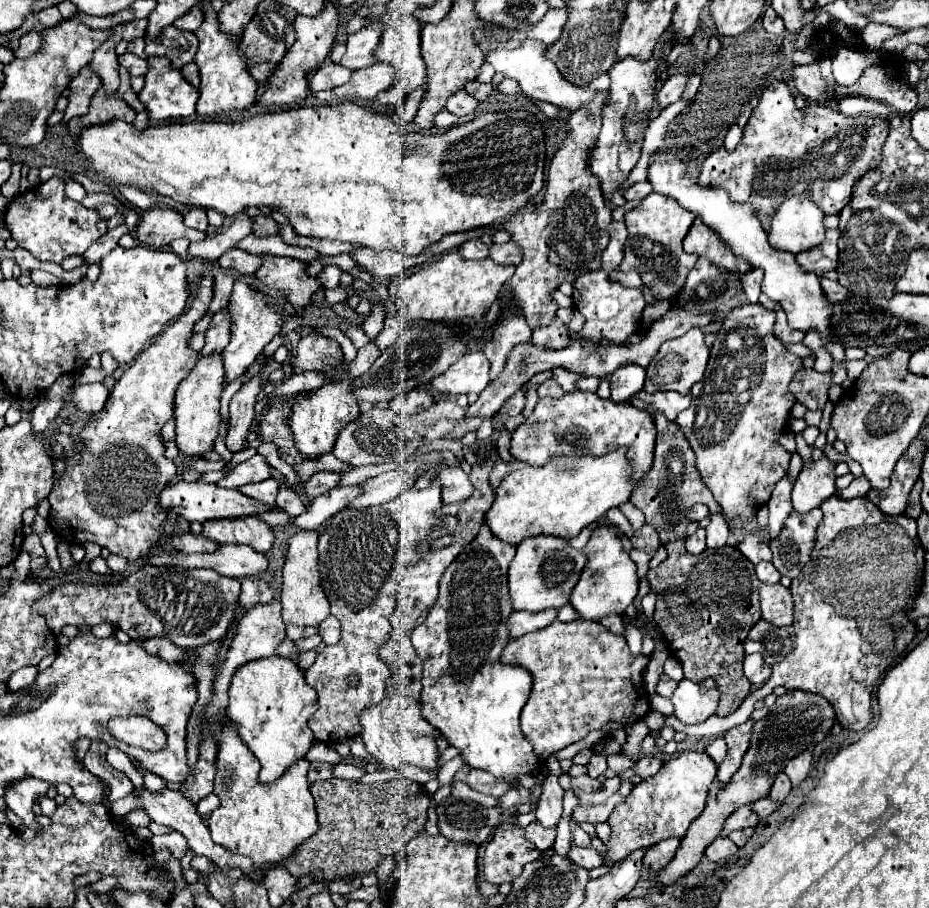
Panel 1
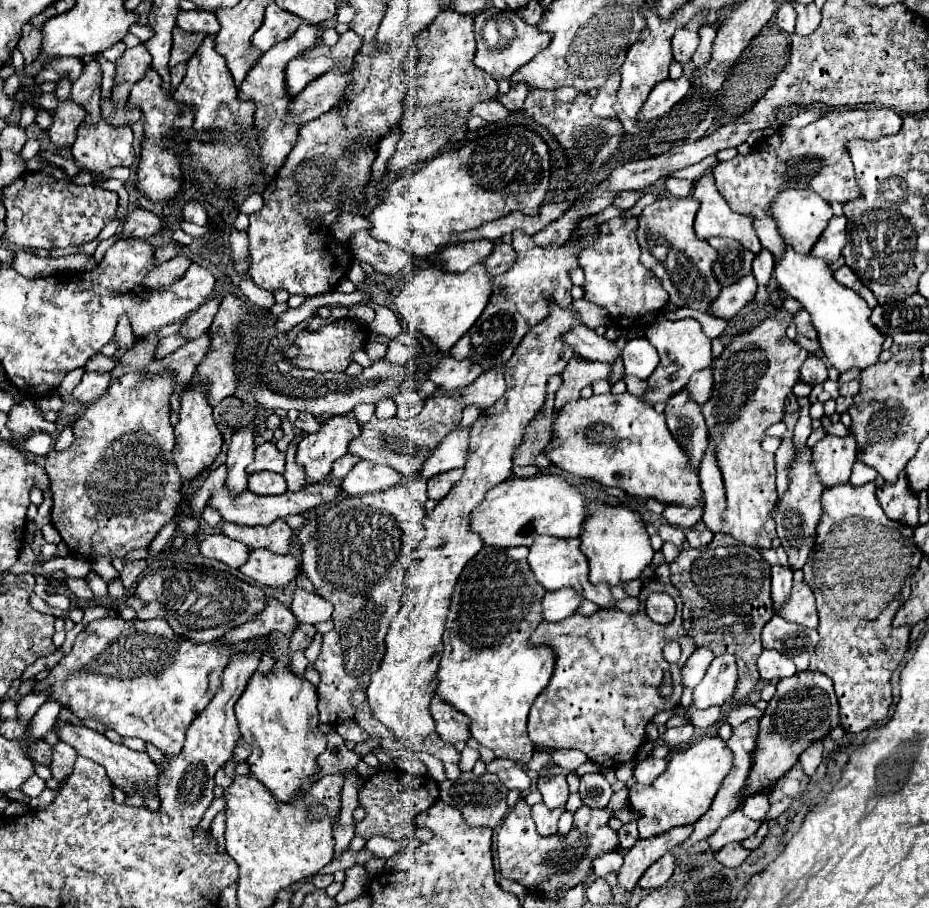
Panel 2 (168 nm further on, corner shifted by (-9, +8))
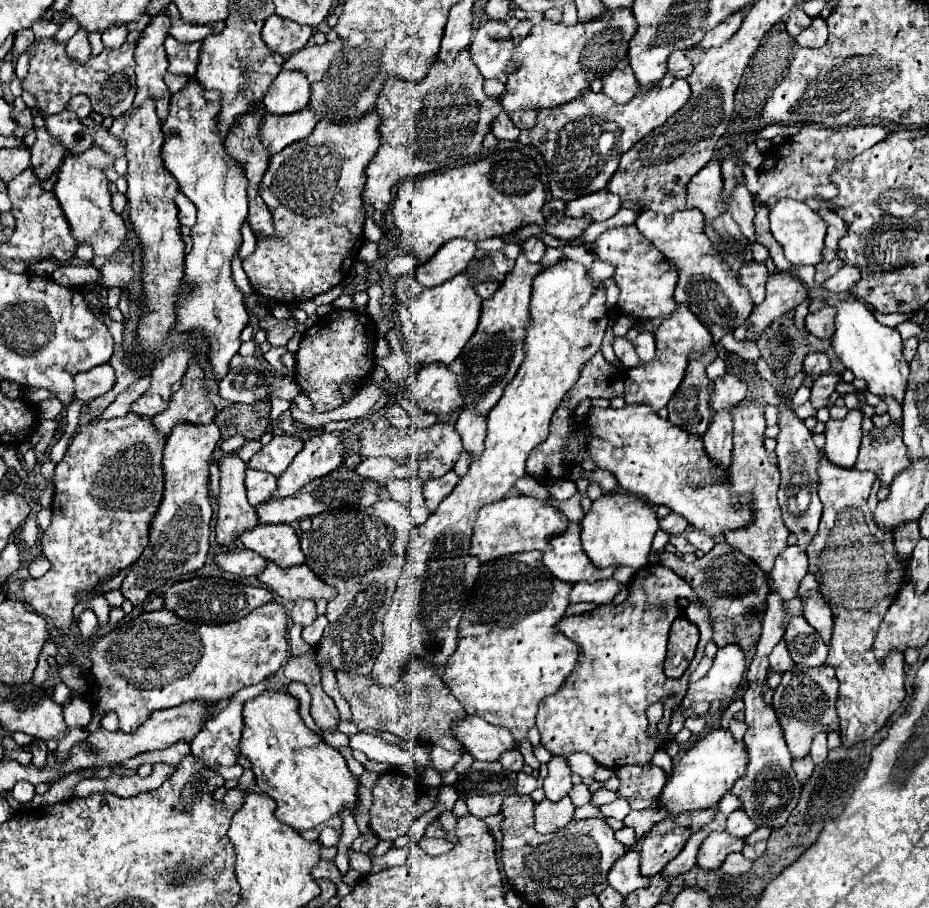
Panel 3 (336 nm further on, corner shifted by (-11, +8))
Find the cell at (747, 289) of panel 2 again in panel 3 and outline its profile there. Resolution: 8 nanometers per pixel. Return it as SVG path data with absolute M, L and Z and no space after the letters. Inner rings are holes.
M754 261L748 263L746 267L742 267L738 279L740 279L742 287L746 287L746 291L750 293L752 303L760 305L766 295L766 279L768 279L764 263L754 263Z

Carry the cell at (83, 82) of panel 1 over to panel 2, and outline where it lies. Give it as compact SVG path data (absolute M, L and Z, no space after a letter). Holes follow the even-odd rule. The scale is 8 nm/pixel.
M62 81L54 89L54 95L58 97L58 105L52 111L52 125L48 127L48 137L56 149L70 147L74 143L76 129L84 119L84 109L68 99L70 87L72 83Z

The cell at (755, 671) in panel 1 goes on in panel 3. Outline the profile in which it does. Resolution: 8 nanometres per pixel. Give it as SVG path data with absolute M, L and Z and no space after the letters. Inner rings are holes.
M778 643L778 647L774 647L774 651L770 653L770 671L776 673L786 673L794 667L794 661L790 659L790 653L786 649L784 643Z

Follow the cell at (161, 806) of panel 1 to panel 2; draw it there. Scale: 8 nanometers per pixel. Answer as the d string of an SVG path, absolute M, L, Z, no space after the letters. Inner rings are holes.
M56 719L54 731L58 735L58 741L68 743L70 747L76 749L78 755L102 765L108 771L108 777L112 779L112 783L116 787L122 787L126 793L130 791L132 785L138 785L140 789L148 787L148 791L154 793L154 795L158 793L158 767L144 751L132 751L132 749L128 749L128 747L124 747L120 743L108 741L98 731L92 731L92 729L84 727L84 725L74 725L74 723L68 723L68 721L62 721L62 719Z

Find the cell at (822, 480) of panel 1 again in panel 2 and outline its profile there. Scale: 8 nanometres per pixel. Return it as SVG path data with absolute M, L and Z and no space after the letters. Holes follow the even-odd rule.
M826 435L814 445L814 465L824 487L834 487L850 479L856 461L856 439L848 435Z

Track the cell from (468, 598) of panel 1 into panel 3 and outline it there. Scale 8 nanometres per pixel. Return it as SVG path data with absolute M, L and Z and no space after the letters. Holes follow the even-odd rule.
M526 551L526 553L514 553L514 555L506 555L506 557L500 557L500 559L494 559L494 561L488 561L488 563L482 563L480 565L480 575L474 583L474 589L472 589L472 595L470 595L470 603L466 605L464 609L464 615L460 619L460 625L458 625L458 649L454 651L454 655L448 659L446 663L446 671L444 671L444 677L442 681L446 683L446 687L452 691L452 695L462 703L464 711L466 713L474 713L494 725L500 725L500 727L506 727L512 735L514 735L514 741L516 745L520 745L526 737L528 737L528 729L534 727L534 715L536 715L536 709L538 709L538 703L556 693L560 689L560 685L566 681L566 677L570 675L570 671L574 669L576 665L576 657L578 657L578 645L570 639L566 639L560 631L556 631L556 623L564 617L564 611L568 607L568 593L570 593L570 583L558 583L558 579L554 579L546 567L542 567L542 553L540 551Z

